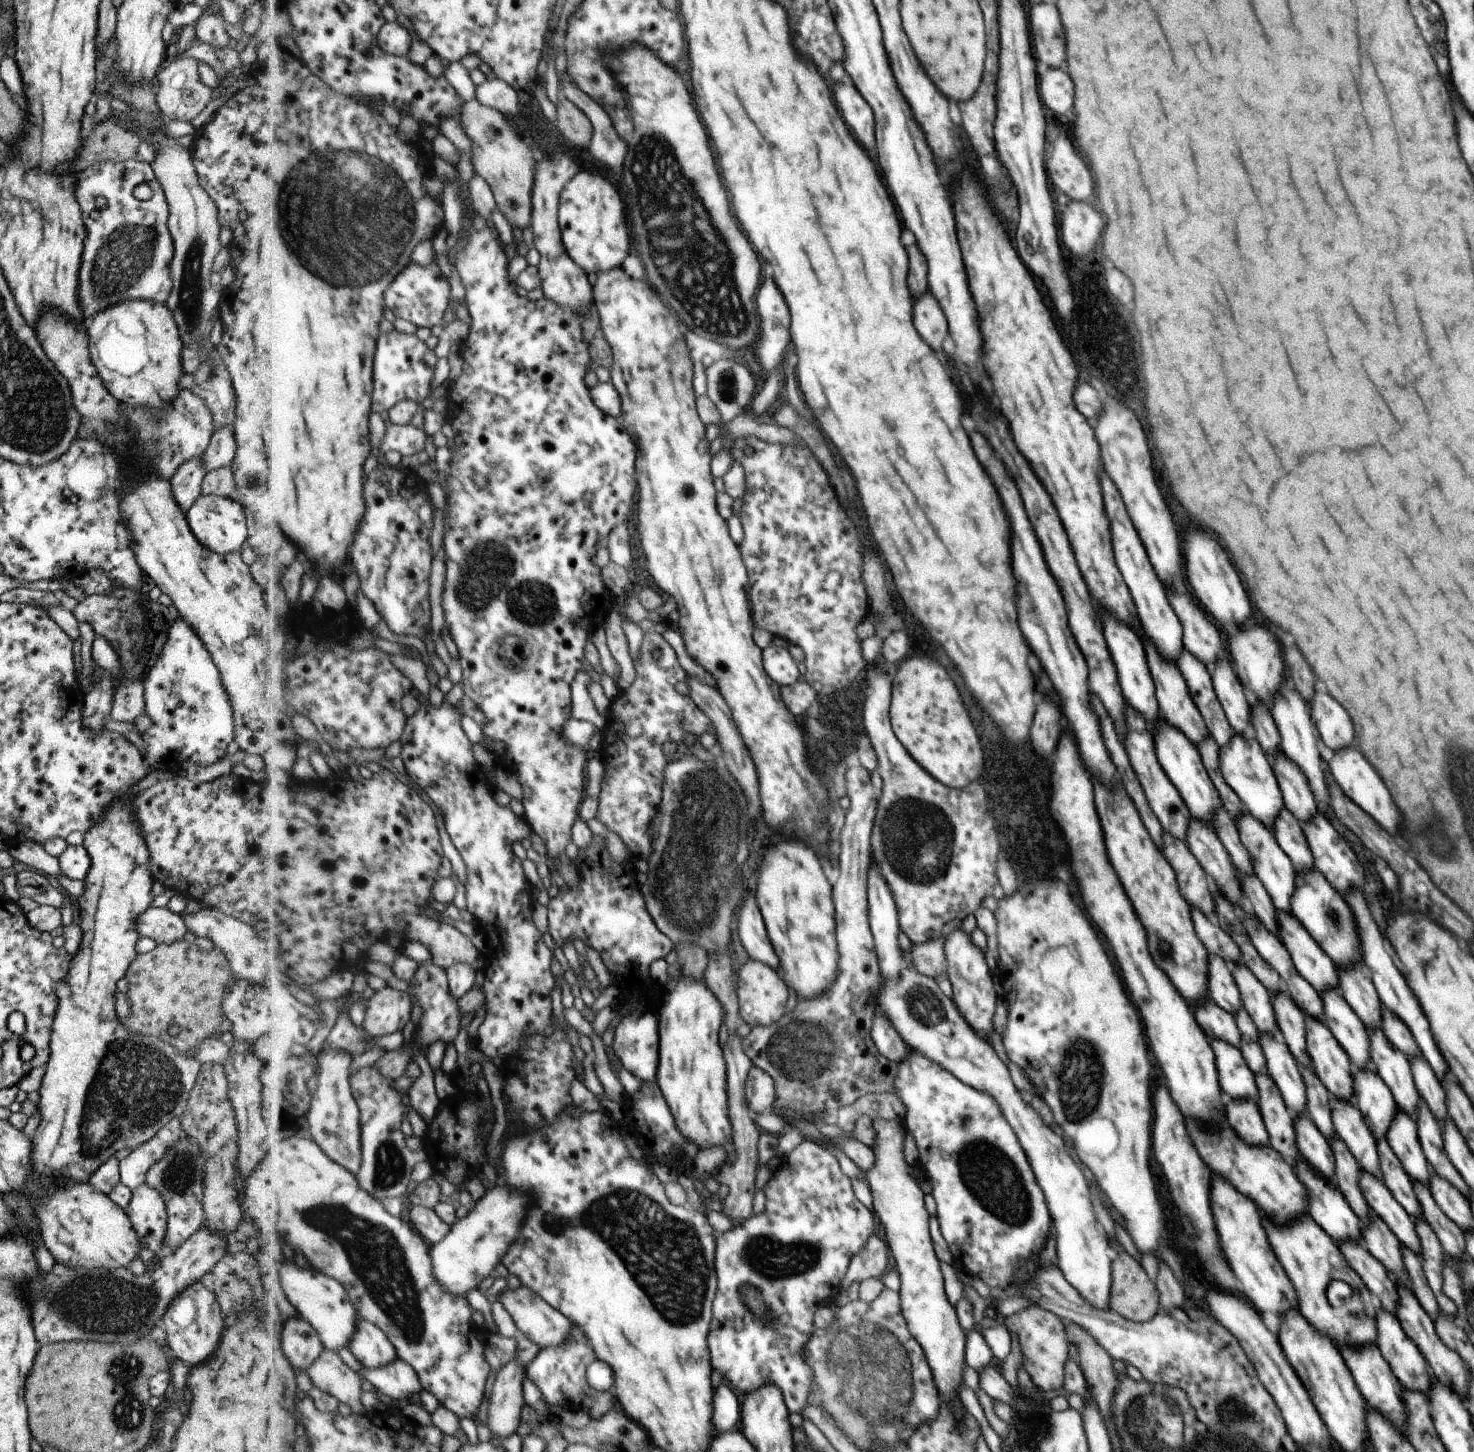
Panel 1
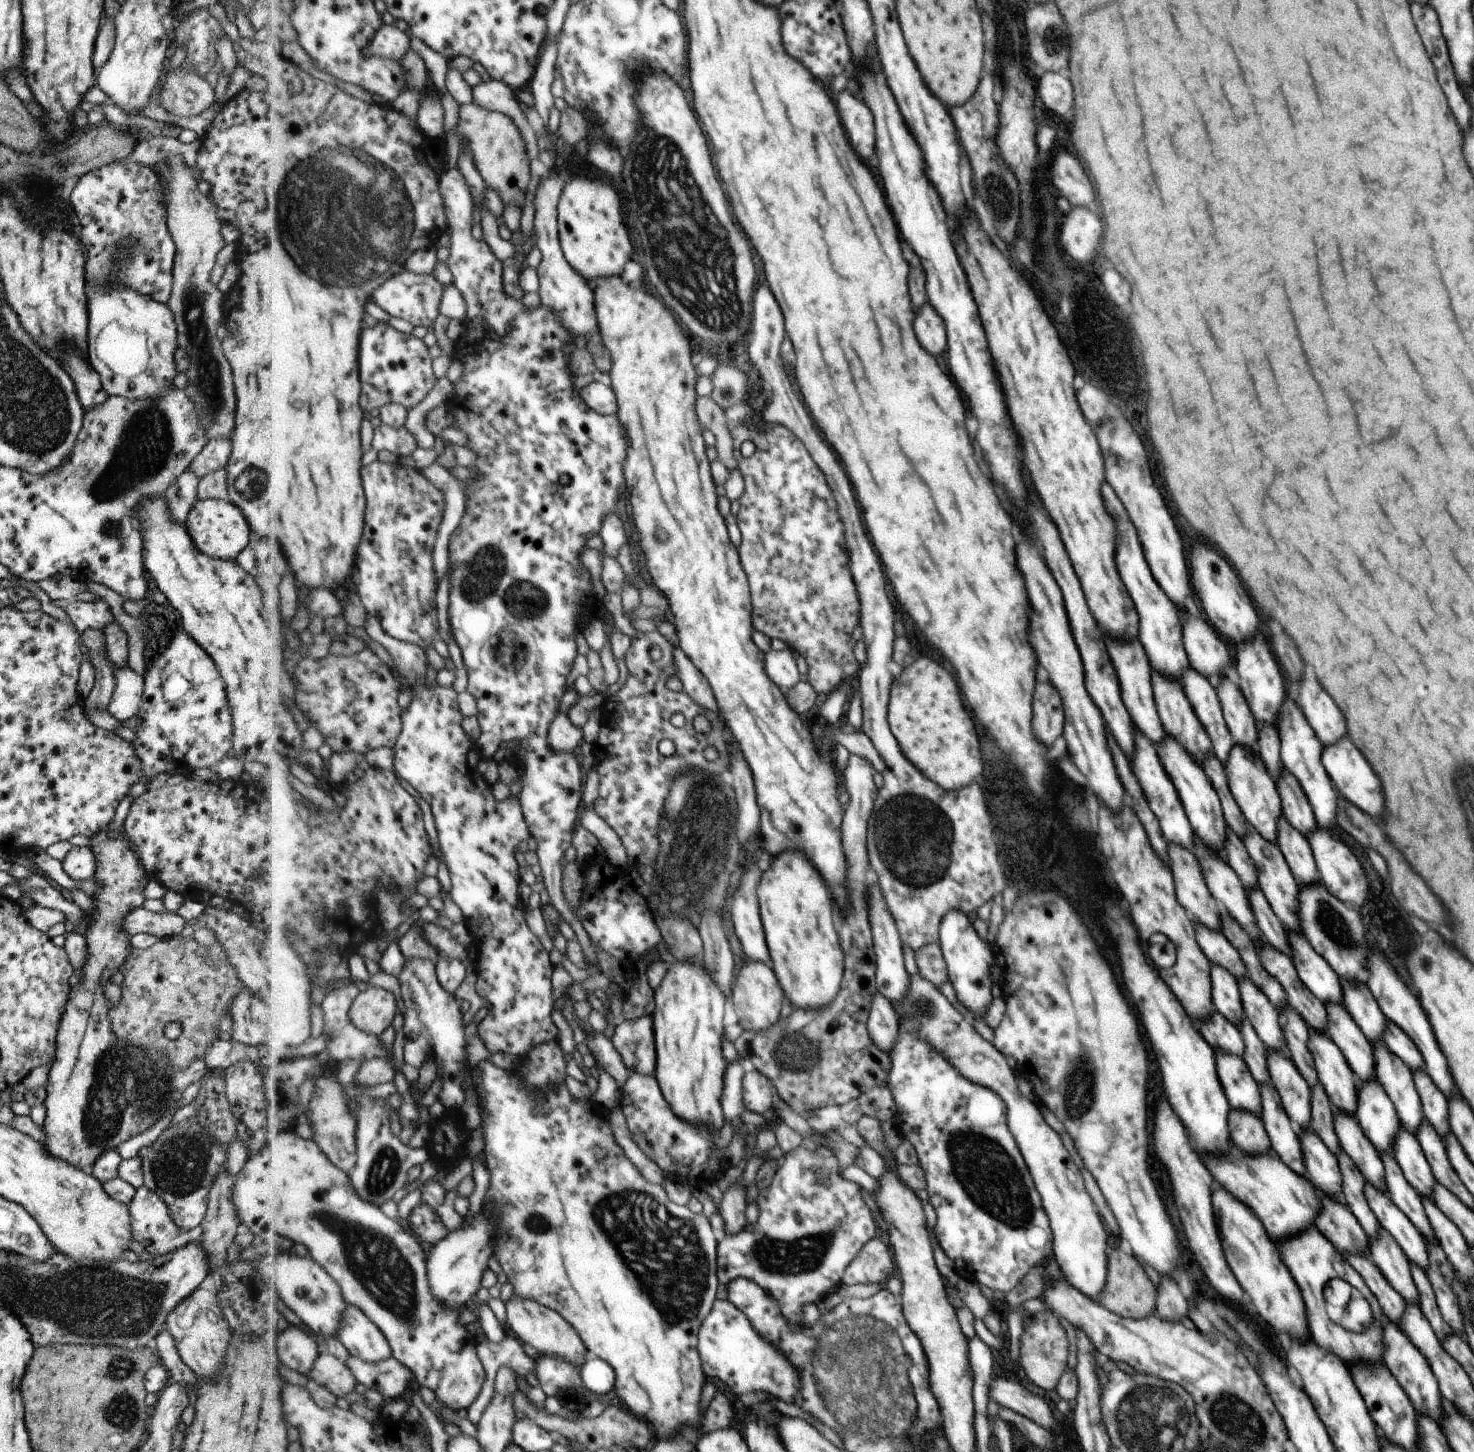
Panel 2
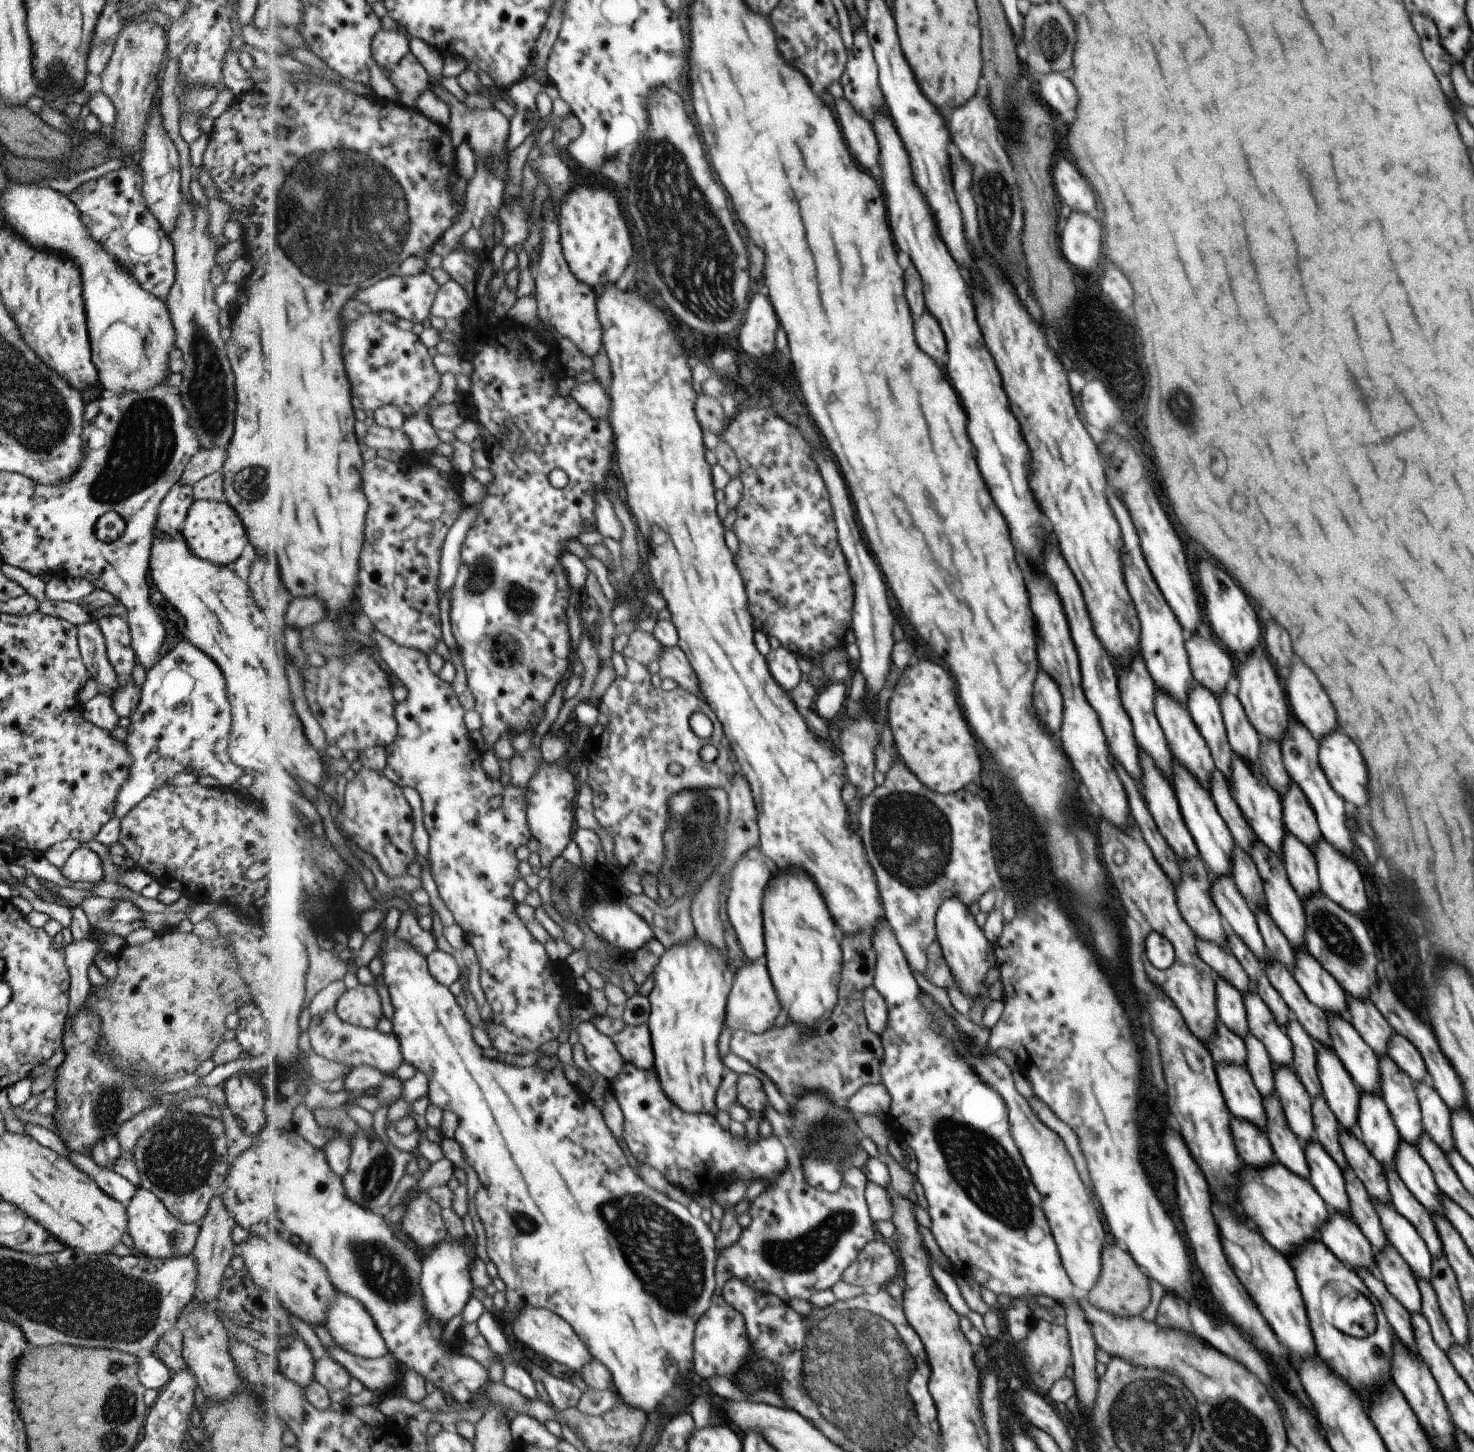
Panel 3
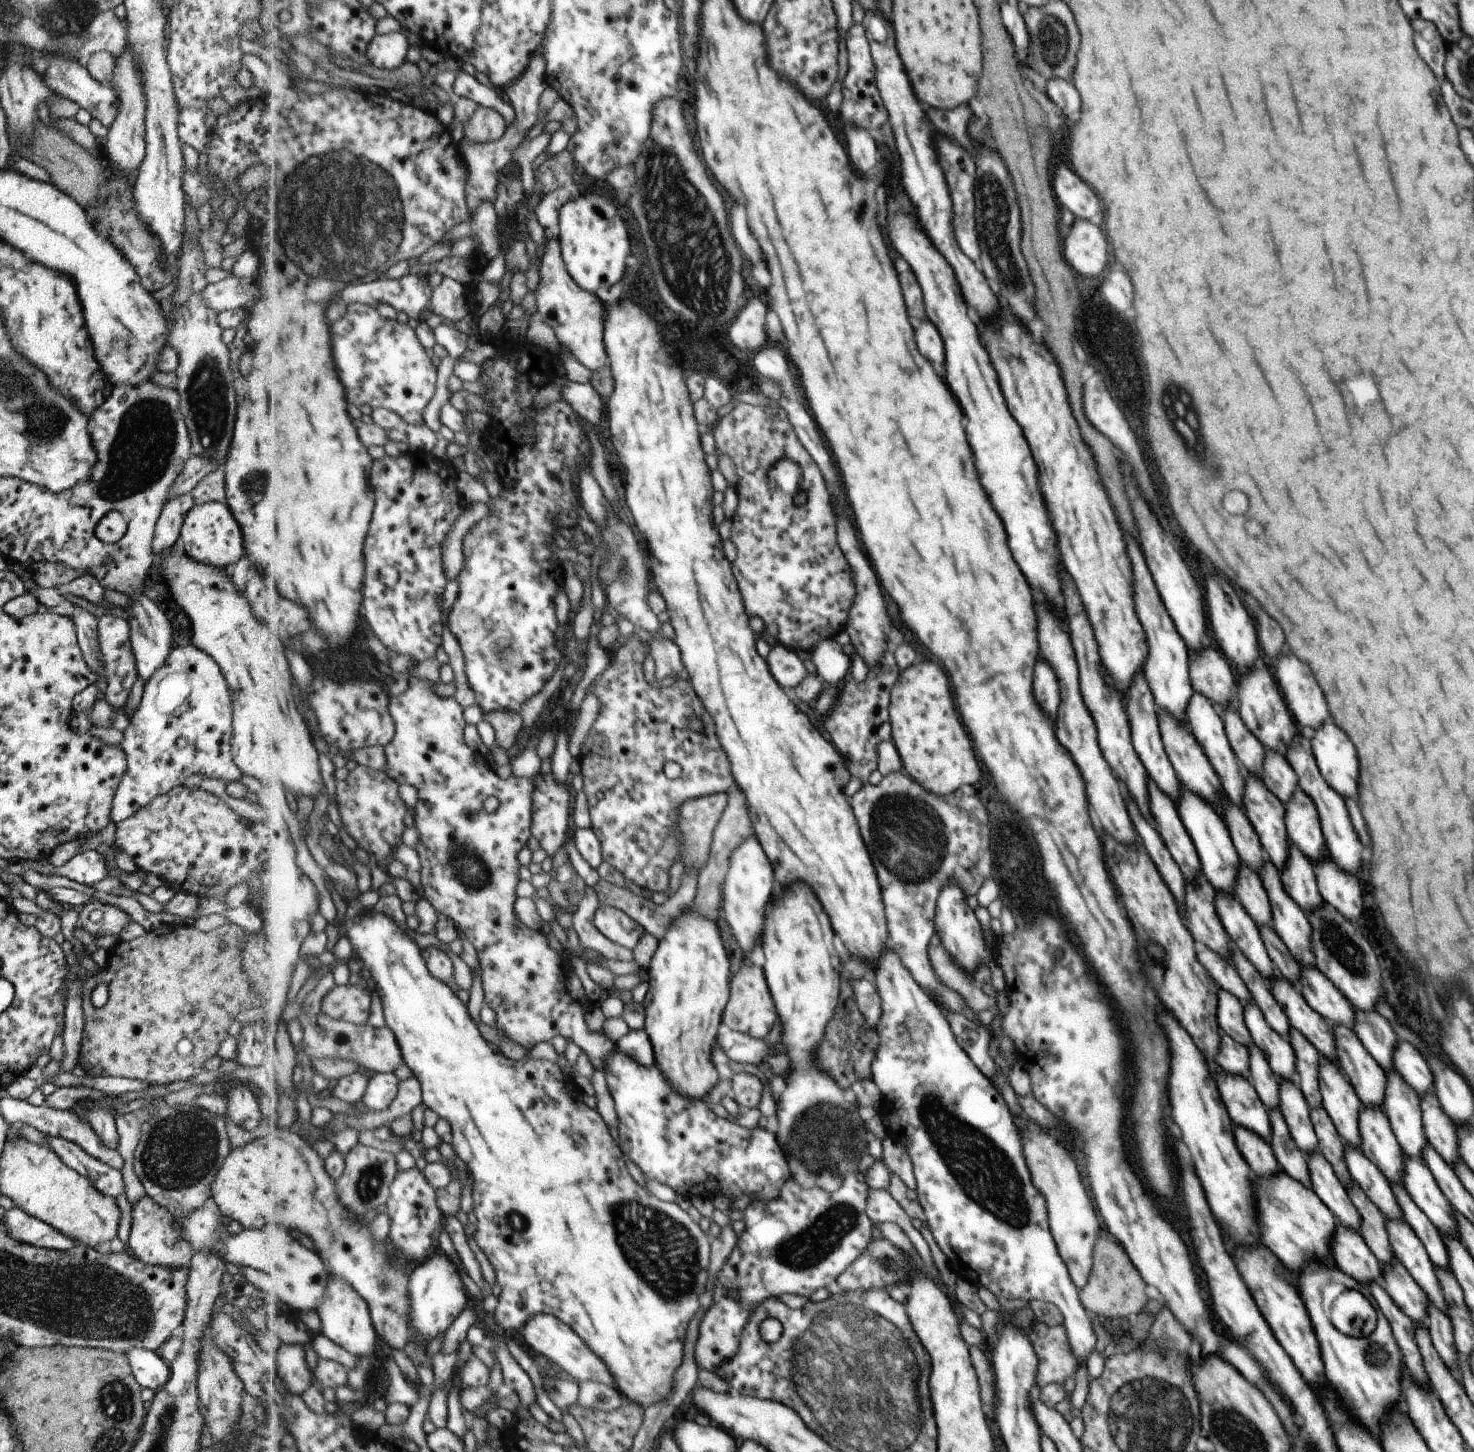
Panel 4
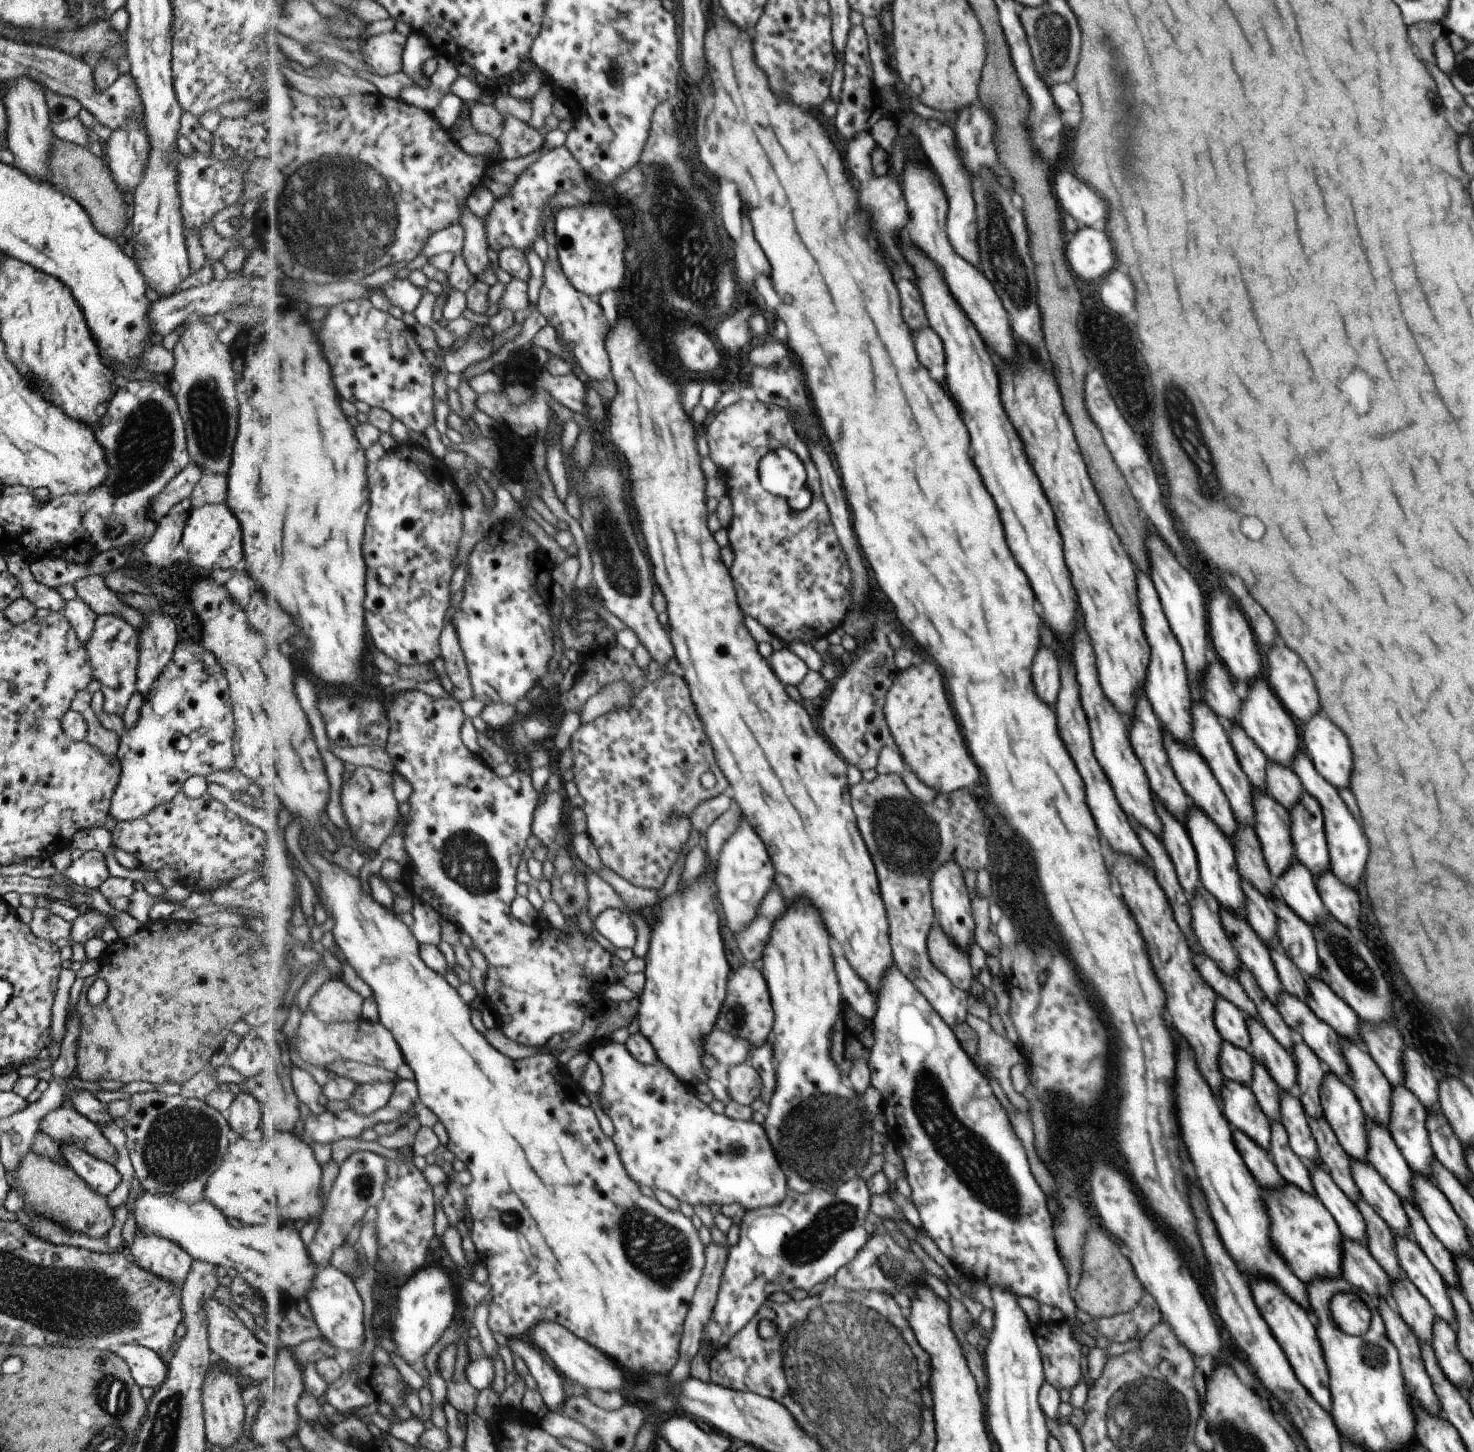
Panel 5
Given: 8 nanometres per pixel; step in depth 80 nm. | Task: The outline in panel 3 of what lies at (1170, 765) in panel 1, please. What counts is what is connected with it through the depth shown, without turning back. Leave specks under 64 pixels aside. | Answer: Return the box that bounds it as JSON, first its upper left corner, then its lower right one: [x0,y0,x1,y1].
[1170,758,1234,875]

